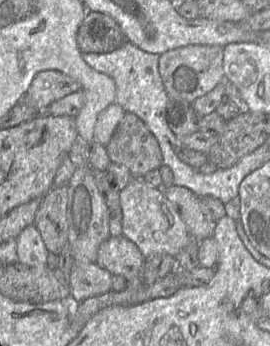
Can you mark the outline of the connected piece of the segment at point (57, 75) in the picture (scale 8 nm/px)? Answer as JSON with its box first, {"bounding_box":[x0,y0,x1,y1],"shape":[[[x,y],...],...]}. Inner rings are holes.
{"bounding_box":[21,70,81,114],"shape":[[[58,70],[38,72],[21,99],[35,107],[40,114],[47,114],[48,106],[64,96],[81,90],[81,84]]]}

